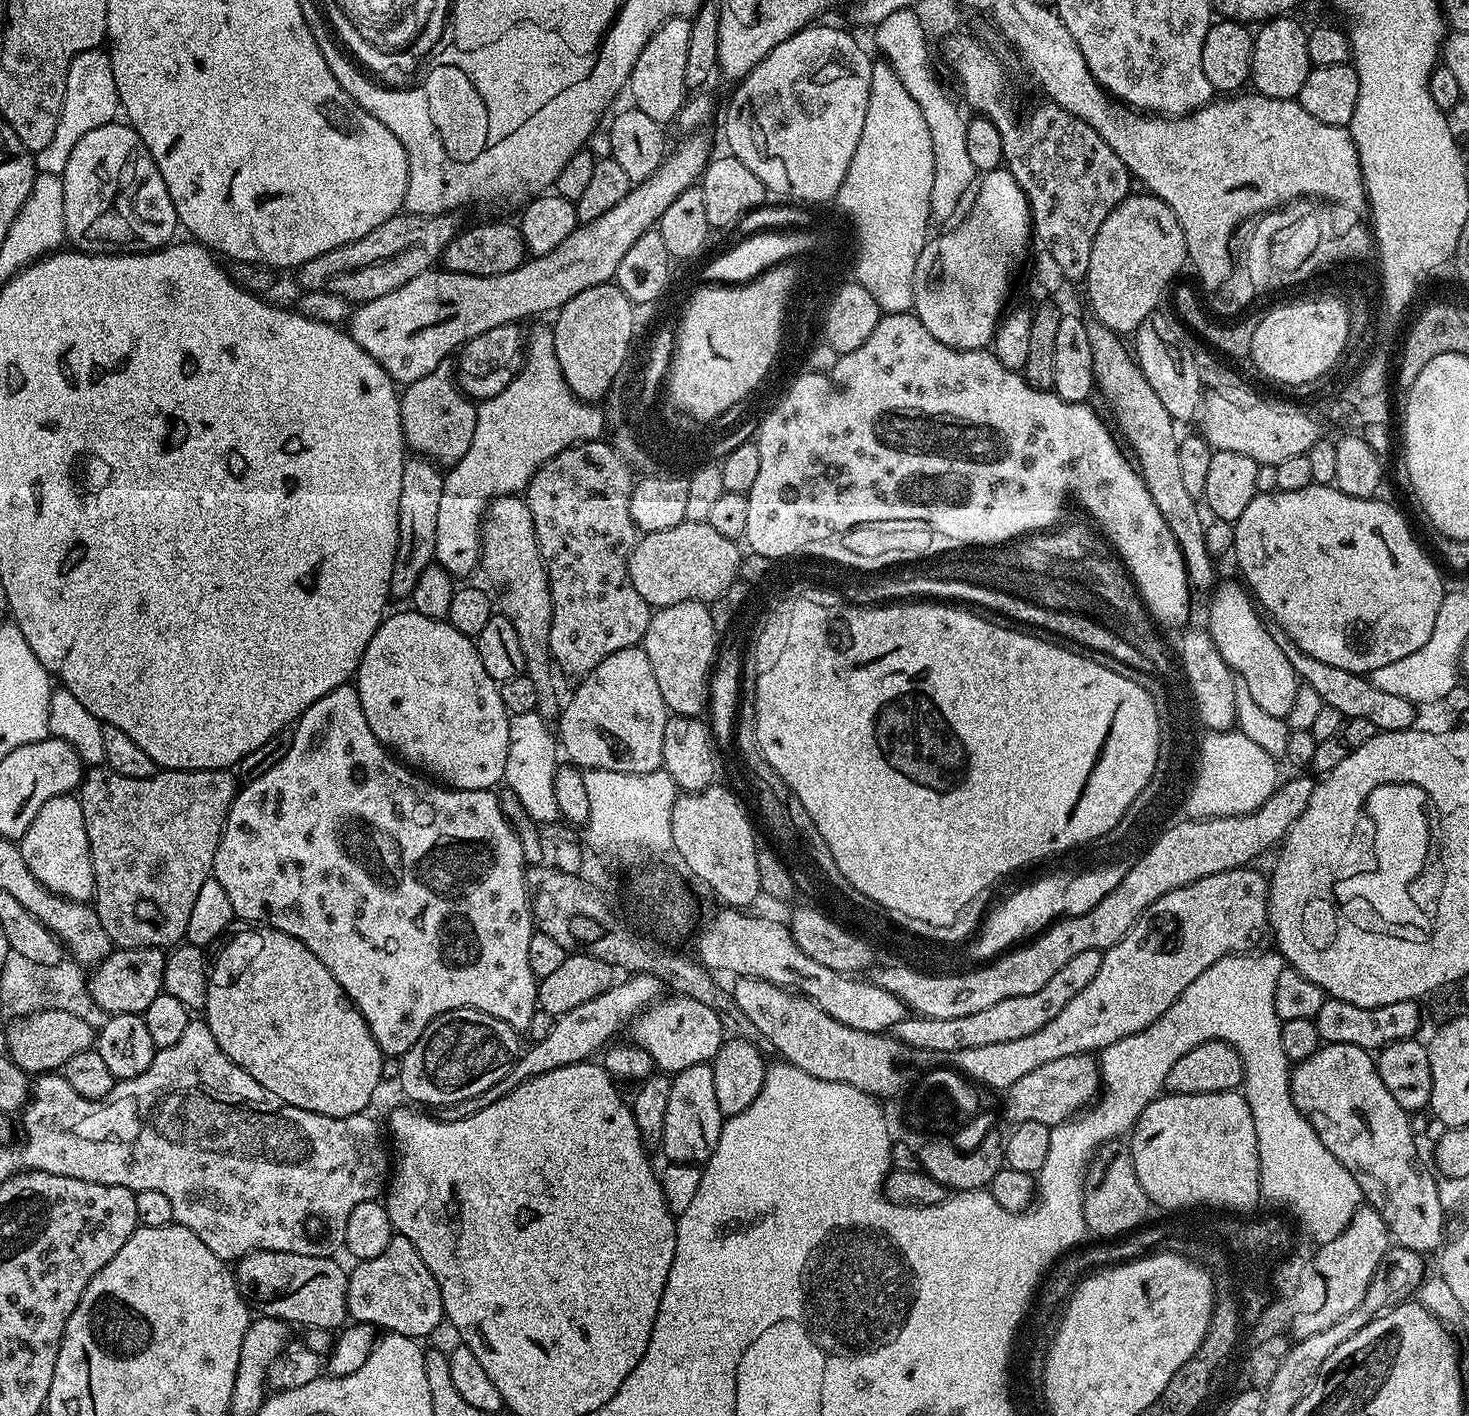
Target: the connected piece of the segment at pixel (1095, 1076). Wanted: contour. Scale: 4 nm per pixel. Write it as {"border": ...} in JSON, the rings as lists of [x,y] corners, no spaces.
{"border":[[[1084,1053],[1058,1058],[1014,1082],[1014,1086],[1005,1091],[1004,1110],[1012,1124],[1040,1122],[1053,1128],[1083,1111],[1097,1097],[1099,1090],[1099,1063],[1093,1055]]]}

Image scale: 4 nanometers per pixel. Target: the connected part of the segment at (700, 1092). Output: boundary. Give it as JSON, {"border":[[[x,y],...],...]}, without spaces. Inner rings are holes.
{"border":[[[711,1063],[689,1066],[672,1076],[670,1103],[666,1105],[666,1126],[662,1151],[673,1164],[703,1166],[718,1146],[725,1116],[718,1110],[714,1094],[714,1070]]]}

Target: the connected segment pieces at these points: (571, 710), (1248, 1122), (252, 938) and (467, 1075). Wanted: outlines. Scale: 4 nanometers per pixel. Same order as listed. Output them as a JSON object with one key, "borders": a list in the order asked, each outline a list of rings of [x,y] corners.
{"borders":[[[[643,647],[623,648],[614,654],[610,654],[606,658],[602,658],[602,662],[598,662],[598,666],[589,672],[587,676],[579,681],[580,684],[576,688],[576,693],[572,697],[567,698],[563,705],[560,718],[558,721],[558,744],[564,752],[569,756],[571,763],[581,770],[597,768],[598,770],[625,772],[626,774],[650,774],[651,771],[658,771],[662,768],[664,759],[662,758],[662,734],[666,734],[666,722],[669,718],[668,707],[666,702],[662,702],[662,693],[658,690],[658,682],[654,679],[654,670],[650,666],[650,658],[646,658]]],[[[1239,1091],[1161,1094],[1142,1110],[1130,1139],[1138,1182],[1155,1207],[1157,1204],[1160,1208],[1192,1208],[1195,1204],[1209,1204],[1237,1214],[1261,1203],[1254,1114],[1250,1114],[1247,1095]]],[[[267,926],[245,928],[248,928],[245,932],[240,932],[237,936],[229,935],[219,945],[220,953],[217,954],[216,961],[211,961],[210,964],[208,993],[202,1016],[208,1025],[210,1034],[214,1034],[214,1042],[218,1042],[222,1054],[226,1054],[226,1058],[230,1058],[235,1064],[242,1066],[242,1070],[246,1070],[246,1074],[250,1074],[250,1078],[254,1078],[254,1082],[266,1086],[266,1090],[270,1090],[270,1094],[277,1096],[281,1104],[298,1106],[298,1110],[310,1110],[314,1114],[322,1114],[330,1118],[361,1115],[367,1109],[364,1107],[371,1102],[376,1087],[381,1087],[380,1075],[385,1058],[384,1053],[380,1051],[378,1042],[374,1042],[374,1034],[370,1034],[370,1026],[366,1026],[366,1018],[362,1018],[360,1011],[352,1005],[352,999],[344,993],[342,986],[334,978],[334,974],[330,974],[330,970],[326,970],[326,966],[322,966],[322,962],[318,962],[316,955],[305,944],[298,942],[298,938]]],[[[455,1008],[434,1018],[402,1058],[398,1088],[417,1105],[457,1104],[482,1094],[502,1079],[522,1052],[515,1028],[473,1008]]]]}

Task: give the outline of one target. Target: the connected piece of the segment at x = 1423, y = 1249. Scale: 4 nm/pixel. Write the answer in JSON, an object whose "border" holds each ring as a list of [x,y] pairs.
{"border":[[[1325,1043],[1323,1046],[1316,1049],[1314,1054],[1310,1054],[1310,1058],[1299,1061],[1291,1069],[1288,1077],[1290,1082],[1290,1094],[1294,1106],[1298,1106],[1298,1110],[1311,1122],[1314,1130],[1318,1134],[1318,1138],[1322,1138],[1322,1146],[1326,1146],[1326,1150],[1330,1150],[1330,1154],[1334,1154],[1334,1158],[1338,1158],[1338,1162],[1342,1162],[1342,1166],[1346,1166],[1346,1170],[1350,1170],[1350,1174],[1354,1174],[1354,1182],[1358,1182],[1360,1187],[1360,1195],[1374,1210],[1378,1210],[1378,1214],[1386,1222],[1391,1239],[1400,1243],[1401,1249],[1409,1252],[1418,1252],[1421,1254],[1435,1253],[1437,1249],[1444,1244],[1446,1240],[1446,1225],[1444,1226],[1444,1215],[1446,1209],[1439,1198],[1439,1186],[1437,1177],[1432,1177],[1433,1169],[1431,1167],[1424,1168],[1420,1172],[1420,1164],[1416,1161],[1416,1140],[1412,1137],[1412,1124],[1409,1113],[1402,1110],[1402,1106],[1398,1106],[1398,1101],[1390,1095],[1390,1090],[1386,1090],[1386,1082],[1382,1082],[1382,1078],[1378,1078],[1378,1070],[1373,1053],[1366,1048],[1353,1048],[1343,1044]]]}

